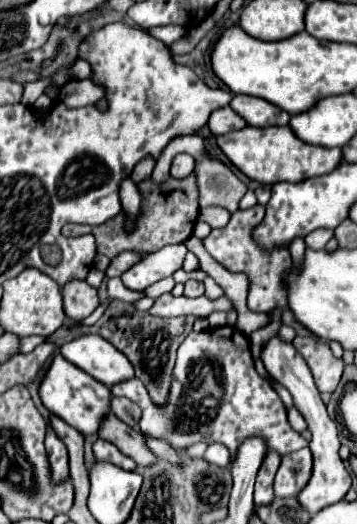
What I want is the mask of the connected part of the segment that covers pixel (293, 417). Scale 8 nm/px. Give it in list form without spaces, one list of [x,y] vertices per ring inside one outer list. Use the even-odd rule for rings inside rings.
[[[294,406],[288,410],[288,421],[291,427],[299,433],[307,428],[306,421]]]

